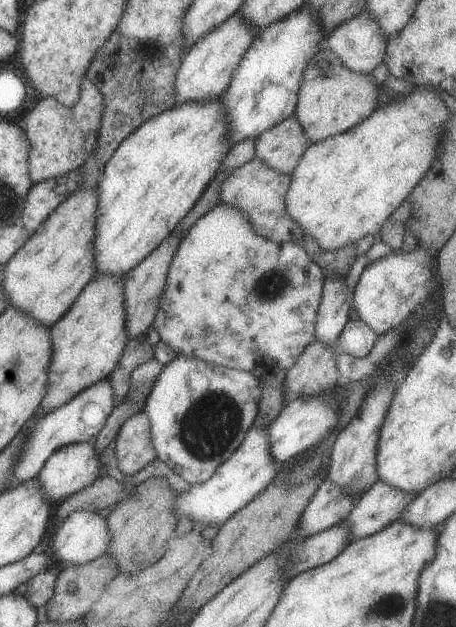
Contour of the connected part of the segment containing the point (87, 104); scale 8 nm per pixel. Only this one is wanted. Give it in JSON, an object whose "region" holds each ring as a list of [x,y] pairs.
{"region":[[[86,76],[81,82],[80,100],[73,107],[61,105],[52,97],[42,97],[38,104],[24,116],[22,126],[31,145],[29,173],[32,180],[35,183],[42,182],[82,167],[99,141],[104,111],[105,102],[101,90]]]}

